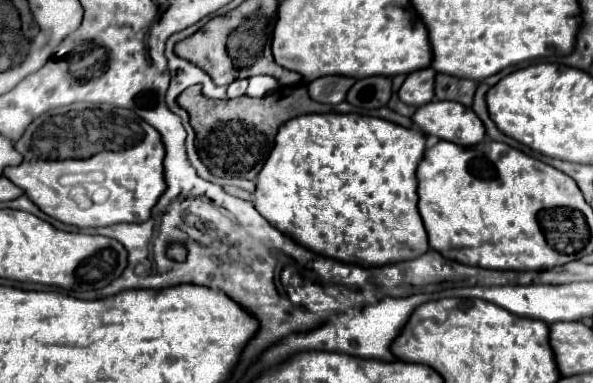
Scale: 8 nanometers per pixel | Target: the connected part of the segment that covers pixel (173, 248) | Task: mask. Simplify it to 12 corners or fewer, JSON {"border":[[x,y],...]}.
{"border":[[180,243],[168,245],[166,255],[182,263],[186,259],[186,247]]}

